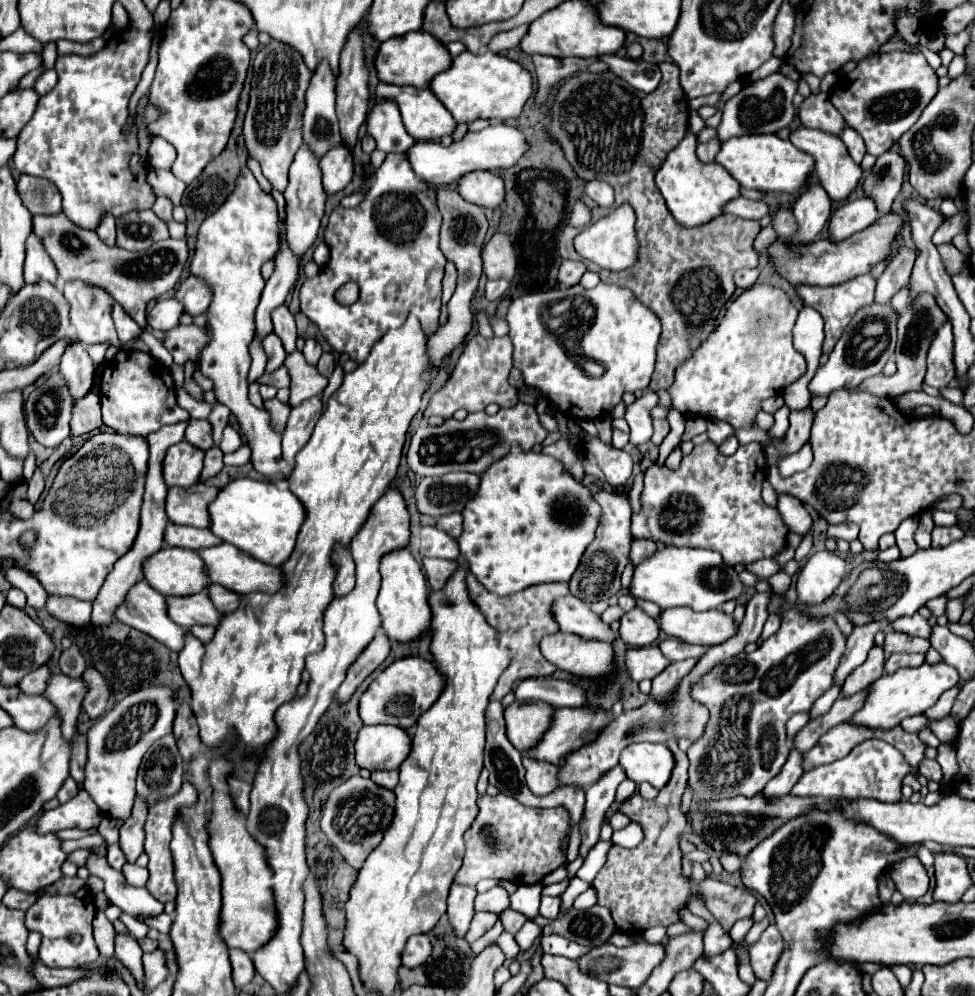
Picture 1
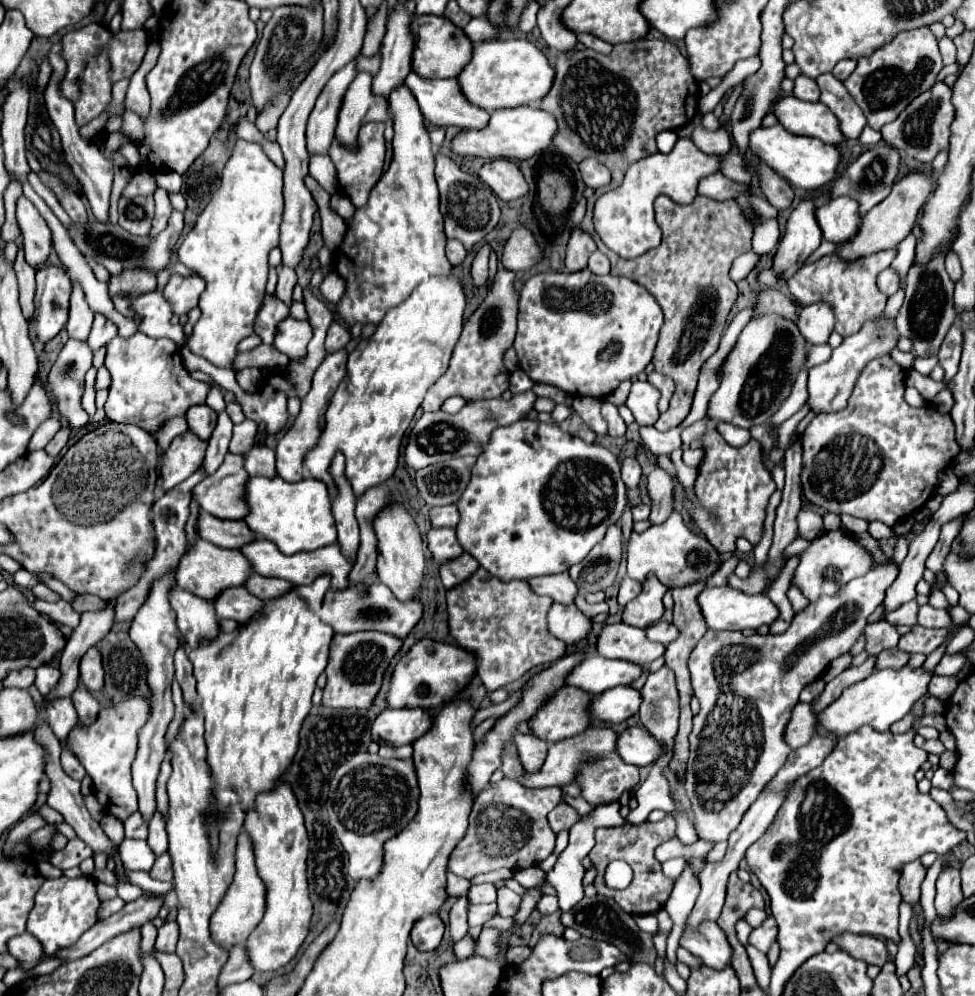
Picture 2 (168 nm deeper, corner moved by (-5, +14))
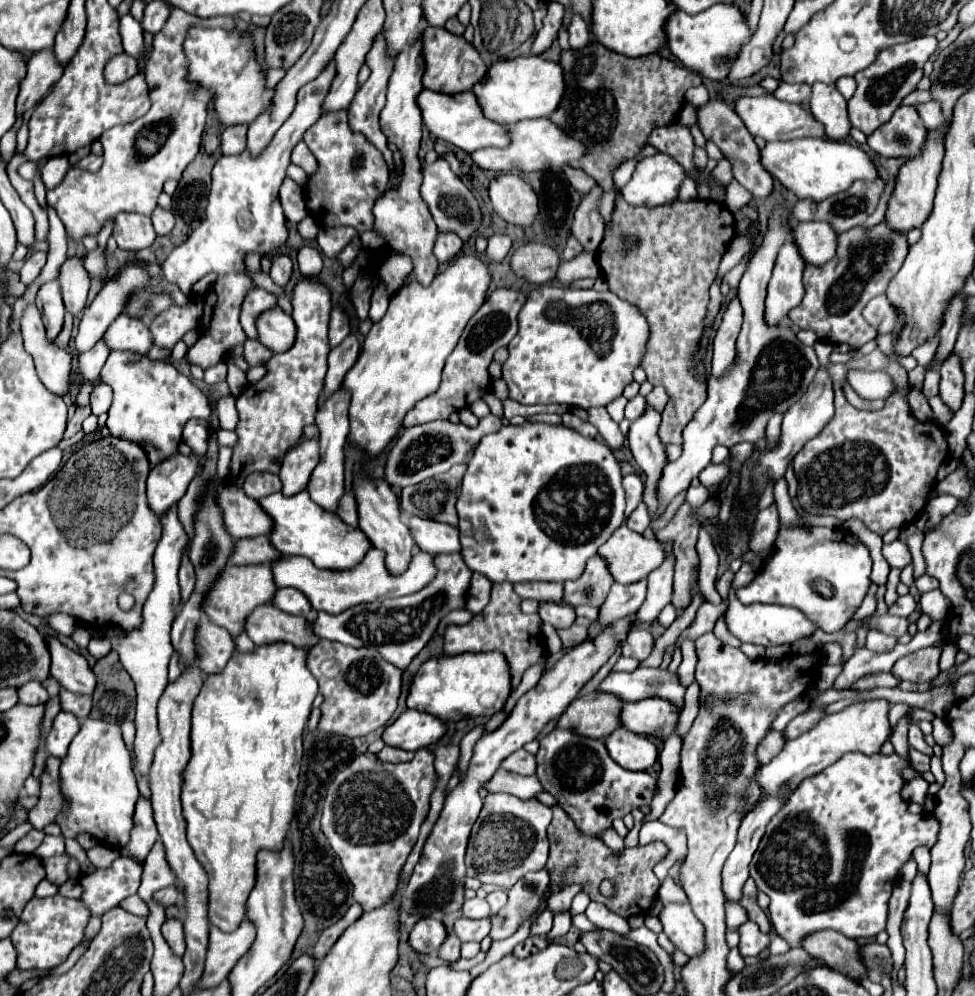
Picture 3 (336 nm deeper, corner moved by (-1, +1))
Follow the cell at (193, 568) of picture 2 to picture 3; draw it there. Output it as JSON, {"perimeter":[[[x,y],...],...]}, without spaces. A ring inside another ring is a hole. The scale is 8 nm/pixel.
{"perimeter":[[[229,564],[215,586],[209,590],[205,598],[205,614],[219,626],[227,628],[233,636],[245,632],[245,618],[261,604],[269,604],[277,592],[273,582],[273,570],[269,564],[259,566],[233,566]]]}

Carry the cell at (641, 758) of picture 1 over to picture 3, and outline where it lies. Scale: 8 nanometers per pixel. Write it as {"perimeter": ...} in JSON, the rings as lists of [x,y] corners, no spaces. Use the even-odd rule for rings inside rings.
{"perimeter":[[[617,728],[605,738],[609,756],[627,770],[649,770],[657,762],[657,746],[649,736]]]}

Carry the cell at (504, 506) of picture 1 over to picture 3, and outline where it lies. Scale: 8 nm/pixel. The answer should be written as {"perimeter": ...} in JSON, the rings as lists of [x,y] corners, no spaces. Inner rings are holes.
{"perimeter":[[[525,422],[521,426],[503,426],[499,432],[487,434],[481,438],[481,442],[475,446],[473,458],[467,464],[467,472],[463,476],[463,486],[461,494],[457,500],[457,512],[459,512],[459,532],[461,532],[461,546],[463,546],[463,558],[465,564],[473,572],[485,574],[491,582],[531,582],[531,580],[555,580],[555,582],[565,582],[579,578],[583,572],[587,560],[597,554],[597,548],[609,540],[609,536],[623,524],[625,520],[625,494],[621,486],[621,466],[613,456],[613,450],[595,438],[581,436],[573,428],[565,424],[541,424],[541,422]]]}

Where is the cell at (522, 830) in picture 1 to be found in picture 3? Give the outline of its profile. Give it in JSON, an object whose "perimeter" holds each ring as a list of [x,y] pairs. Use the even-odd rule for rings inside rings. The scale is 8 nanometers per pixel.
{"perimeter":[[[487,794],[467,846],[467,876],[483,884],[511,888],[527,872],[545,868],[549,856],[549,822],[551,808],[535,798],[521,800],[511,794]]]}

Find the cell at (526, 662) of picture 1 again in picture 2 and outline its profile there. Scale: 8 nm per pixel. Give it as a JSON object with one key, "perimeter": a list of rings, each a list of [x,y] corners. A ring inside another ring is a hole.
{"perimeter":[[[477,569],[469,581],[463,581],[461,585],[447,591],[447,611],[449,611],[449,631],[457,639],[457,643],[469,651],[477,661],[477,673],[487,689],[487,693],[505,687],[521,677],[525,677],[527,671],[531,671],[537,665],[555,663],[561,659],[561,655],[567,653],[567,645],[559,639],[555,639],[547,631],[545,615],[551,607],[551,601],[547,597],[539,597],[533,593],[531,585],[527,581],[499,581],[485,569]]]}

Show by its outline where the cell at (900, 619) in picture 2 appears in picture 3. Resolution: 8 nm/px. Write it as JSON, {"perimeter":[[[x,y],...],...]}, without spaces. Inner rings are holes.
{"perimeter":[[[871,630],[867,634],[865,648],[871,650],[871,652],[889,652],[895,644],[897,644],[897,638],[891,638],[891,636],[885,636],[885,634],[877,632],[877,630]]]}

